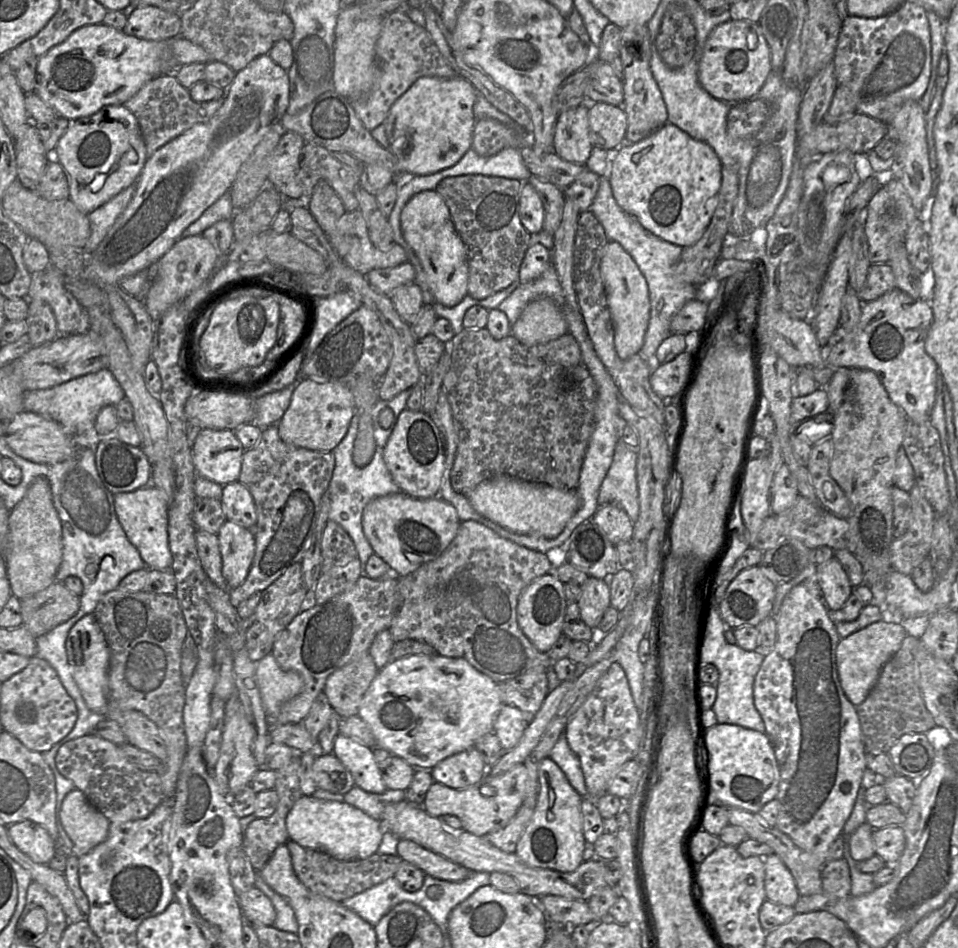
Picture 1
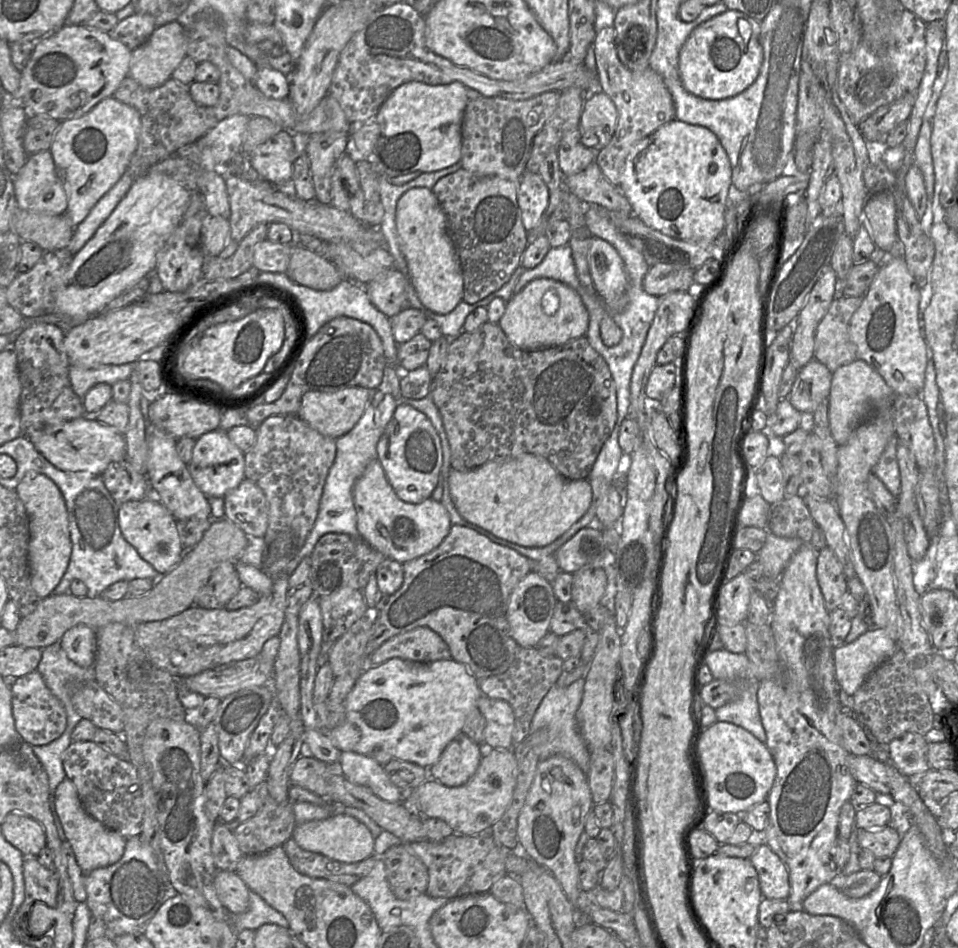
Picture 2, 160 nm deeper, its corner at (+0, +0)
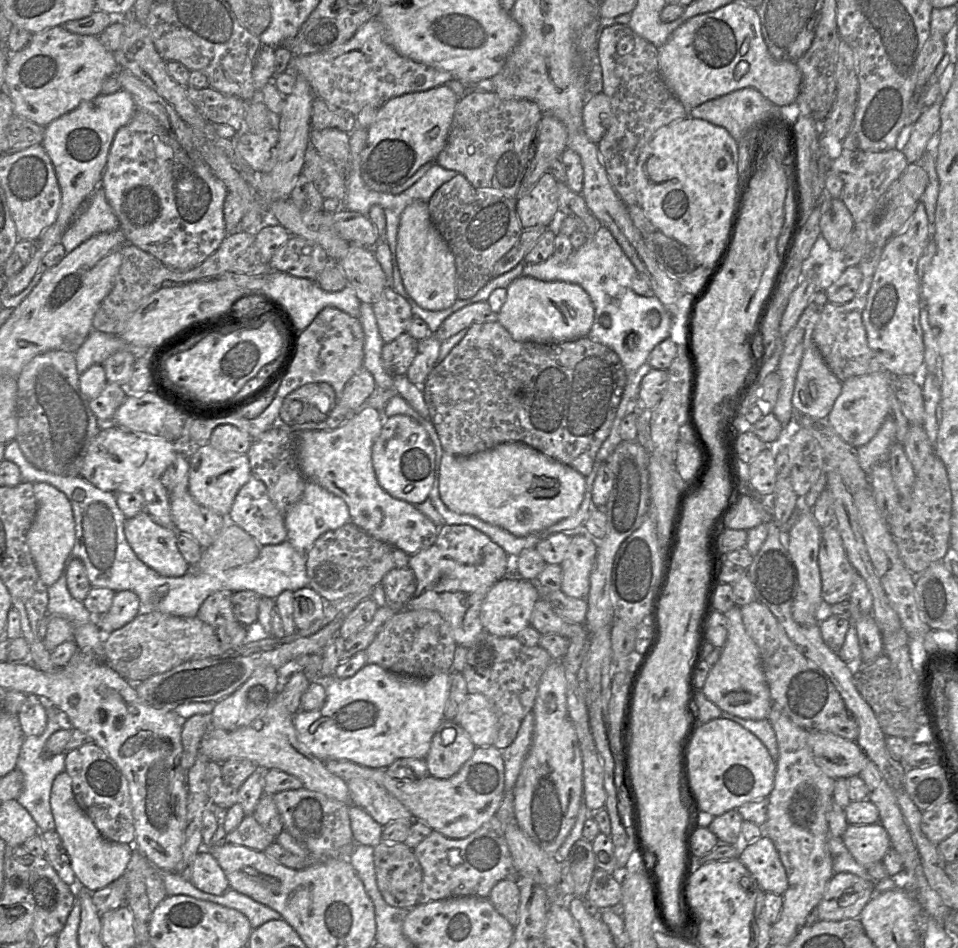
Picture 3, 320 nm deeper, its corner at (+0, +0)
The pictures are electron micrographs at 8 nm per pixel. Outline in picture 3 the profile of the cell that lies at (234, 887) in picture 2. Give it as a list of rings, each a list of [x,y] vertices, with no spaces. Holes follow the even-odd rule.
[[[206,848],[197,854],[188,879],[198,889],[213,895],[222,895],[230,889],[224,871]]]

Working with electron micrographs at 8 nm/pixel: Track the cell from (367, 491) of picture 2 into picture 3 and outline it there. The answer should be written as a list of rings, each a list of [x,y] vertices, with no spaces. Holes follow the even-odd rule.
[[[366,402],[346,422],[334,430],[299,432],[299,465],[309,482],[315,482],[348,505],[351,522],[372,537],[391,544],[408,555],[431,547],[437,540],[440,527],[420,512],[415,505],[396,499],[379,485],[372,463],[372,446],[384,425],[383,413],[366,406]]]

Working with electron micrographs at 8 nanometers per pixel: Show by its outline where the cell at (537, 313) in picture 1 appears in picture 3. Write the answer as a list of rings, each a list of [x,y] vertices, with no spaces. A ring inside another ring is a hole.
[[[520,275],[506,288],[506,300],[498,312],[497,321],[516,341],[559,344],[588,337],[594,316],[593,304],[579,285]]]

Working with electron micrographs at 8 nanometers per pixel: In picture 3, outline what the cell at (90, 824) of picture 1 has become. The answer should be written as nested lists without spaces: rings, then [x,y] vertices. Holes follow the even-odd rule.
[[[65,771],[54,779],[50,806],[55,830],[69,856],[77,884],[83,885],[89,892],[95,892],[113,883],[126,872],[134,852],[134,844],[112,842],[101,835],[92,819],[76,802],[71,778]]]

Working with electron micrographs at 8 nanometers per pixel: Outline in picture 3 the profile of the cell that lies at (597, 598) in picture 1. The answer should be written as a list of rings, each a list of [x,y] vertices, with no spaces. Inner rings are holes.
[[[589,534],[572,537],[561,562],[561,590],[569,597],[586,599],[590,591],[590,574],[596,559],[596,540]]]

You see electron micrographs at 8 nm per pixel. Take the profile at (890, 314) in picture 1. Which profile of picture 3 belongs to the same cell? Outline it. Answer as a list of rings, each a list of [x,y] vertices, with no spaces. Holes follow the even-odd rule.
[[[920,201],[906,226],[886,242],[862,313],[868,345],[881,370],[891,377],[921,375],[924,372],[925,348],[920,325],[921,279],[917,275],[917,262],[930,239],[926,210]]]

